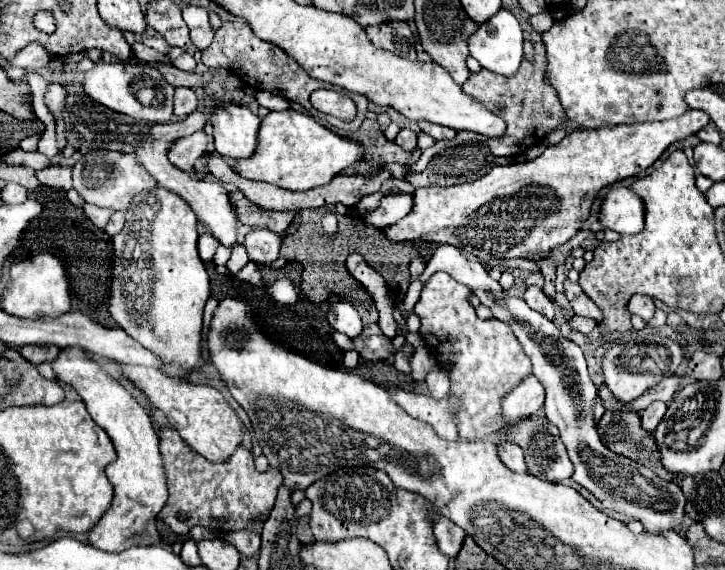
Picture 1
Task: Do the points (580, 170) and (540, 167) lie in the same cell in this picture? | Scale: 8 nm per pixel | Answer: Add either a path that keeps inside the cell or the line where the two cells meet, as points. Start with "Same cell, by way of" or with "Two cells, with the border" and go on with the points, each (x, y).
Same cell, by way of (560, 167)

